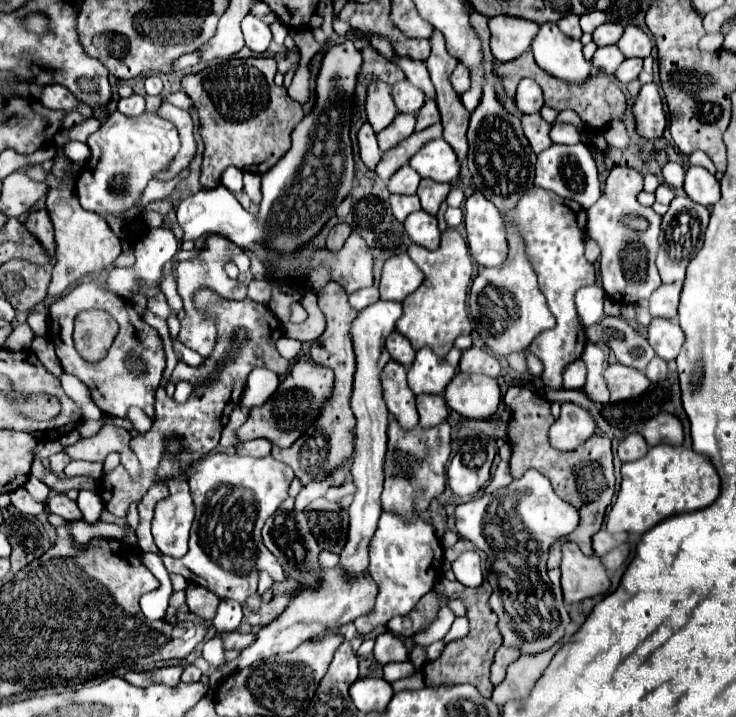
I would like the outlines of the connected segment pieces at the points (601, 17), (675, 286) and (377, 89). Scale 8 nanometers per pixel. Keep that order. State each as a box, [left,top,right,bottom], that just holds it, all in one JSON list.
[[580,12,606,32],[650,282,682,318],[366,82,398,132]]

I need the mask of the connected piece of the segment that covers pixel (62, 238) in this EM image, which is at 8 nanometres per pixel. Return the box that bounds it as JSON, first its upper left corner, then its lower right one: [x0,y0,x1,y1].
[46,148,122,296]

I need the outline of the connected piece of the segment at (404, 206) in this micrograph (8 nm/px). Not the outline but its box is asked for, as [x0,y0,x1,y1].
[390,194,420,222]

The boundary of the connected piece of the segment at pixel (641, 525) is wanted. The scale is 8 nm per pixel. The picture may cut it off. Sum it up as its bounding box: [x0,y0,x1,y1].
[606,446,720,534]

